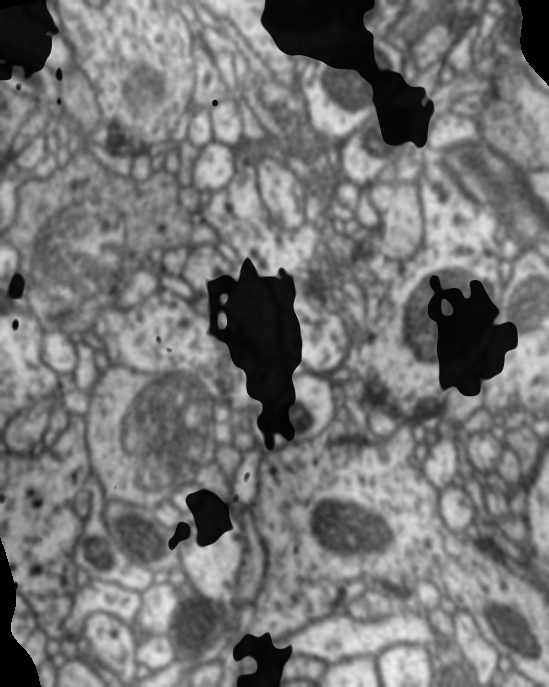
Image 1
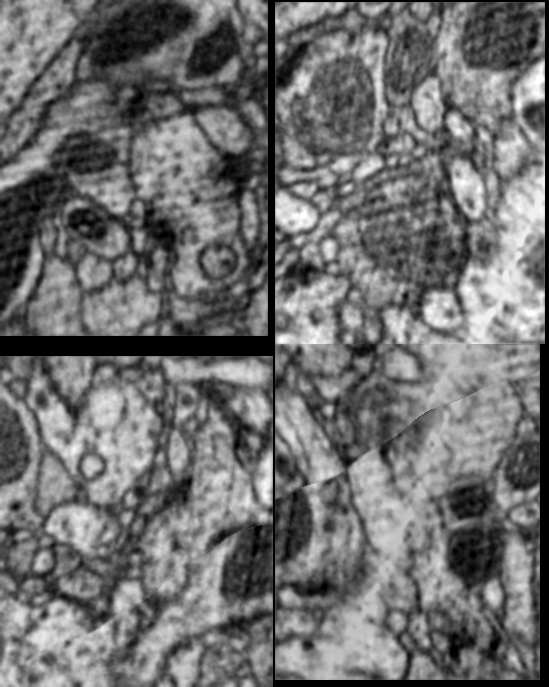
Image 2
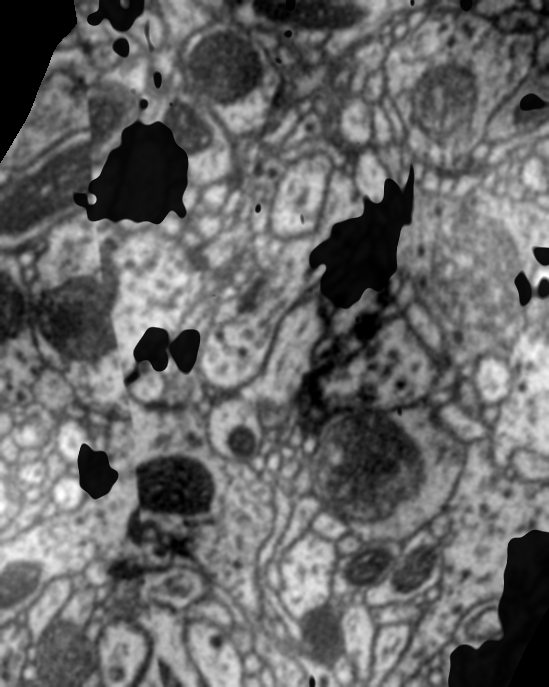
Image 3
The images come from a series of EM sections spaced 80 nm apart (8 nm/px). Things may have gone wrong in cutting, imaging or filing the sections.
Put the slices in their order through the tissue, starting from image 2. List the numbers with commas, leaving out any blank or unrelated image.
2, 3, 1

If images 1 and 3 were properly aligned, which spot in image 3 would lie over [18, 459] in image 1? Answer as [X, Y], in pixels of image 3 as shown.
[526, 490]

